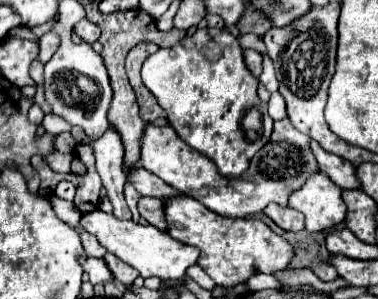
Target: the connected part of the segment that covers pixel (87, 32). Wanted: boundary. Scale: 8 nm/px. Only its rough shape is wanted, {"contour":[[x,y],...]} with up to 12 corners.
{"contour":[[89,19],[75,25],[75,33],[93,43],[99,39],[99,27]]}

